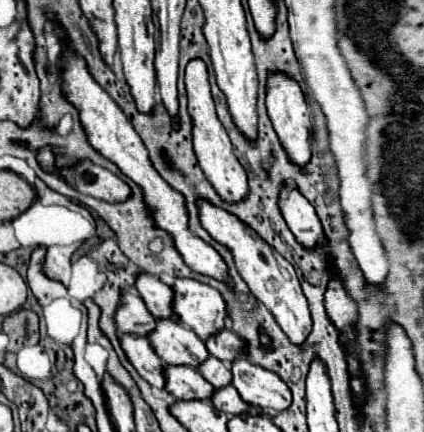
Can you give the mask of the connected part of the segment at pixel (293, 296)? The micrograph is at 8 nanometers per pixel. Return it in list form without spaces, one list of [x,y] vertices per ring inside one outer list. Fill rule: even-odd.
[[[198,201],[198,207],[200,207],[202,227],[216,241],[226,245],[234,253],[236,267],[238,267],[242,279],[246,281],[246,285],[250,287],[252,295],[256,295],[256,299],[268,307],[268,311],[274,315],[274,319],[278,321],[282,331],[288,335],[288,339],[294,345],[302,345],[306,341],[308,333],[312,331],[312,317],[310,317],[308,301],[300,289],[294,267],[280,253],[276,253],[266,241],[258,239],[258,235],[250,227],[246,227],[238,217],[230,215],[228,211],[224,211],[220,207],[210,205],[208,201]]]

